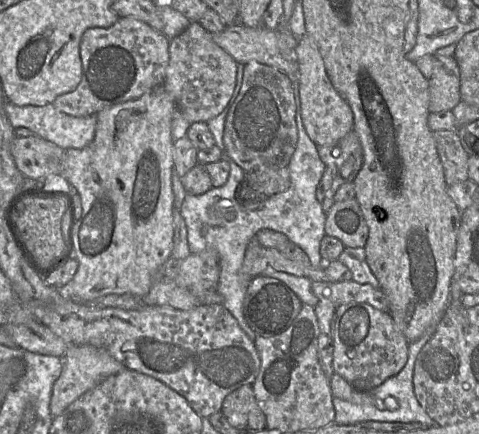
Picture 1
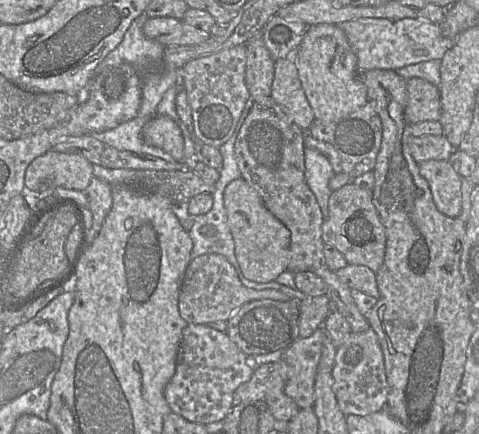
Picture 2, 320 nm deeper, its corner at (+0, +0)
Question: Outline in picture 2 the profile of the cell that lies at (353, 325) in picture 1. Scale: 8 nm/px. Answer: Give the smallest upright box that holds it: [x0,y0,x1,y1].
[332,327,388,416]

